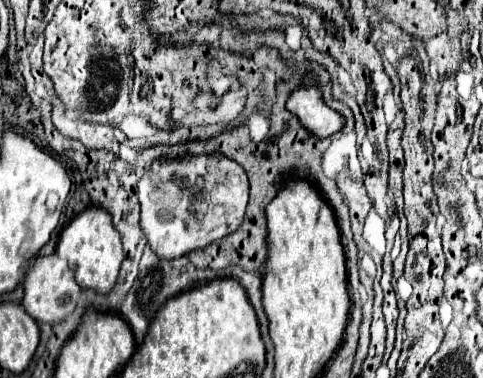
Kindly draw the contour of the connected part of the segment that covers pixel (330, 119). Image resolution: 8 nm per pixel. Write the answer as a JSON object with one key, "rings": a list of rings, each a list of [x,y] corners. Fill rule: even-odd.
{"rings":[[[310,76],[306,78],[304,88],[296,88],[290,94],[286,106],[300,118],[300,124],[310,128],[318,138],[332,136],[344,126],[344,118],[324,104],[320,90],[314,86]]]}

